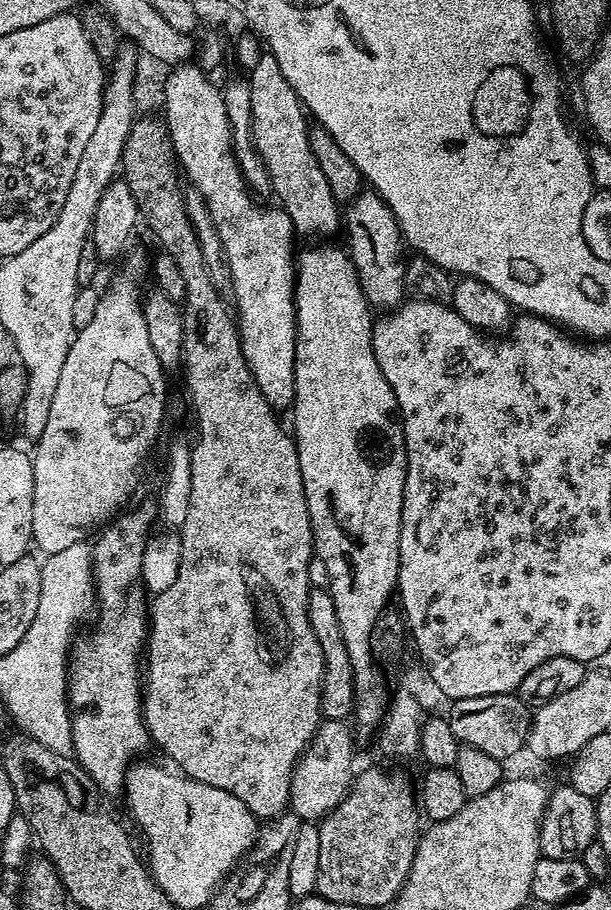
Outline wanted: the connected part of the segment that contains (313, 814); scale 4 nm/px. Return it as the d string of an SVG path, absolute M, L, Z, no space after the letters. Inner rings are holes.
M324 720L316 727L312 743L308 745L292 777L292 799L290 810L304 822L319 822L329 816L352 787L352 755L356 748L352 745L352 732L342 720Z

